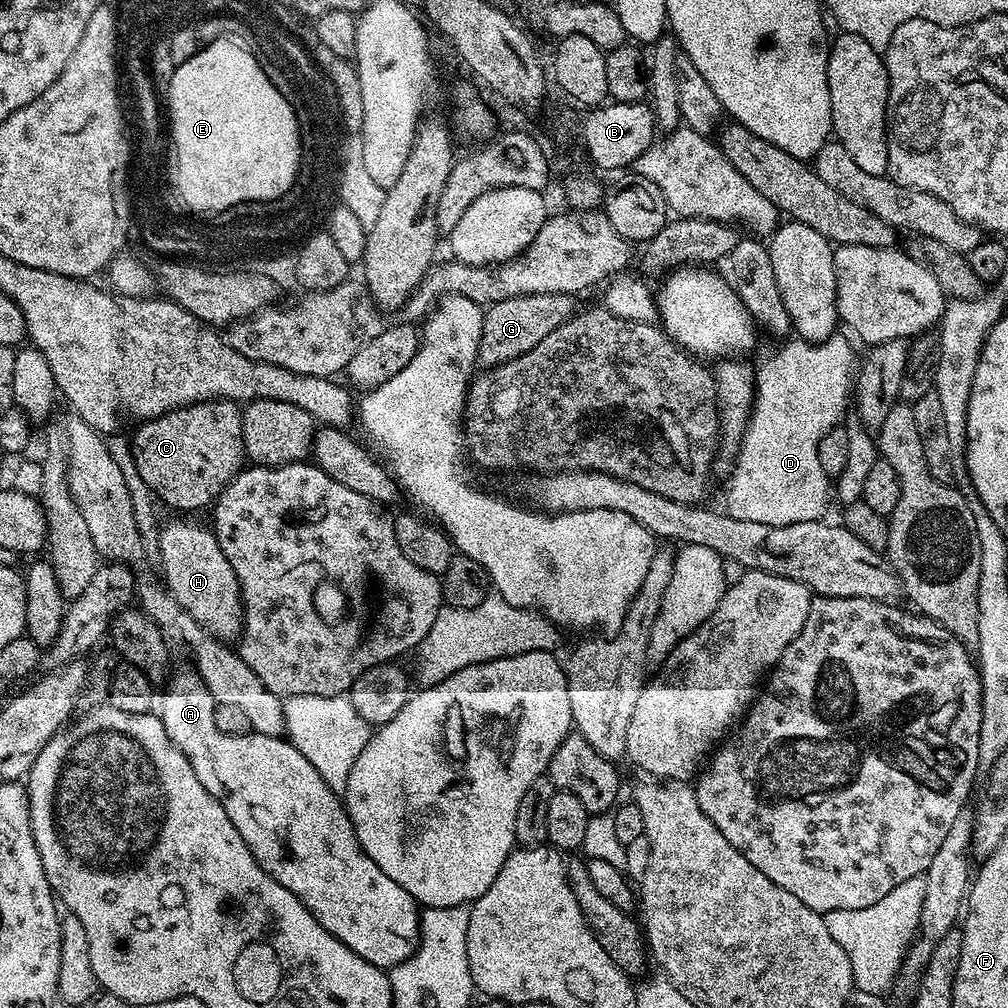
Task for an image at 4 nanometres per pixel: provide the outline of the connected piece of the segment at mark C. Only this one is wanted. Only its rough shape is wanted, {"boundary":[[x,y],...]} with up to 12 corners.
{"boundary":[[241,405],[145,419],[130,440],[161,505],[215,501],[246,460]]}

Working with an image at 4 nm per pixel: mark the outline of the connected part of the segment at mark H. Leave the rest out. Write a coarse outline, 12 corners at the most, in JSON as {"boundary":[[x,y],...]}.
{"boundary":[[160,528],[168,595],[209,636],[235,641],[244,601],[216,533]]}

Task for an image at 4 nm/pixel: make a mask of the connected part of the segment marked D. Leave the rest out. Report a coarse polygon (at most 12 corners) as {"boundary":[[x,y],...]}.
{"boundary":[[841,333],[792,338],[755,373],[724,510],[826,513],[818,442],[856,370]]}

